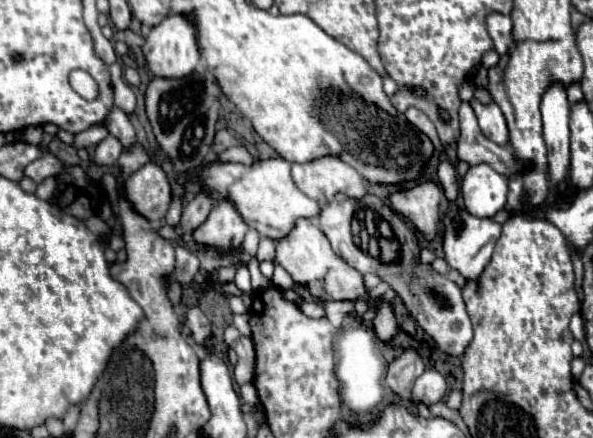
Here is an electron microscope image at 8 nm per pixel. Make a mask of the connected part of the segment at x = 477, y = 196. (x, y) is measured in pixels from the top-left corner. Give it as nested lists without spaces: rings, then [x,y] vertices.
[[[473,165],[461,183],[465,209],[475,217],[493,217],[507,203],[507,179],[493,167]]]

